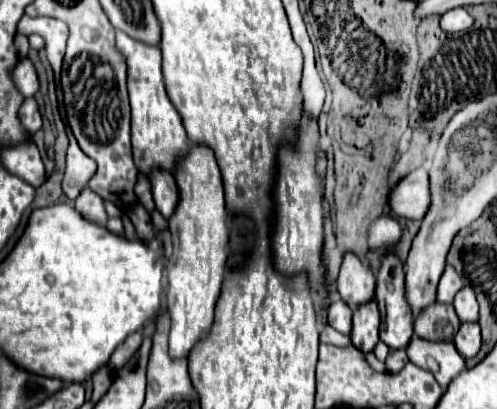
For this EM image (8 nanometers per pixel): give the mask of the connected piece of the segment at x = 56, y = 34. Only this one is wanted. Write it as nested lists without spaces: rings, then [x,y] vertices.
[[[22,16],[22,20],[18,22],[18,32],[22,32],[22,34],[40,34],[44,38],[46,58],[48,58],[52,70],[58,74],[60,66],[62,66],[64,48],[66,48],[66,36],[68,36],[68,28],[64,26],[64,22],[54,20],[54,18]]]

